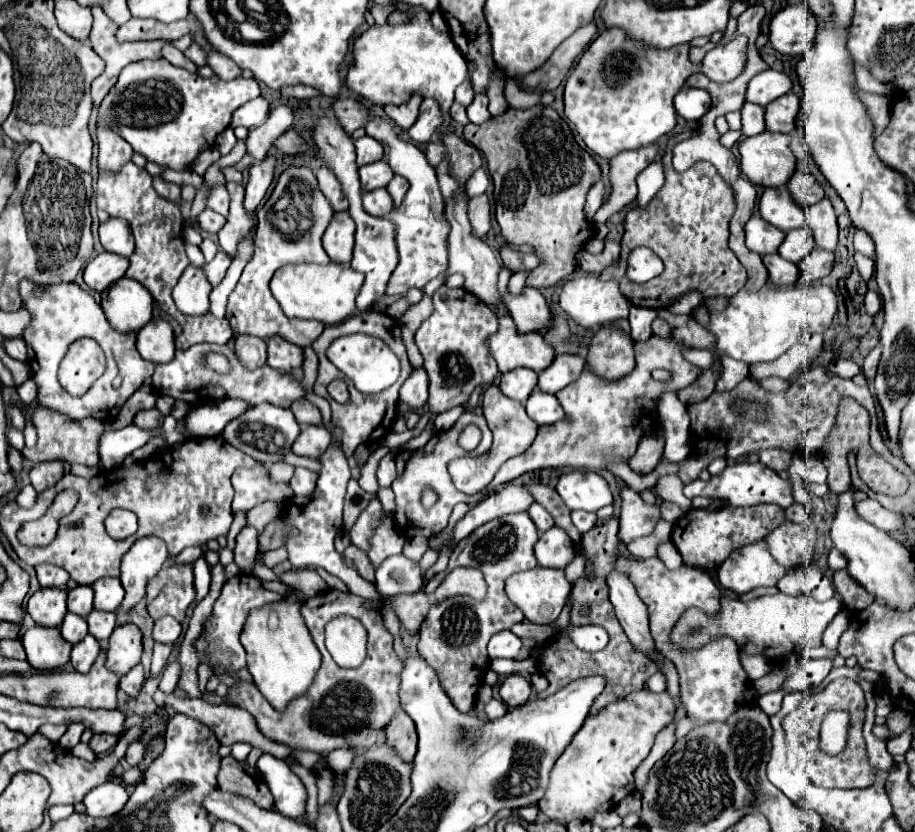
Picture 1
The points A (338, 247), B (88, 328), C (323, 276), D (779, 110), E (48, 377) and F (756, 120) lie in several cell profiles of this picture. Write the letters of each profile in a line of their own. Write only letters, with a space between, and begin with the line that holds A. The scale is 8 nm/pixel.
A
B E
C
D
F

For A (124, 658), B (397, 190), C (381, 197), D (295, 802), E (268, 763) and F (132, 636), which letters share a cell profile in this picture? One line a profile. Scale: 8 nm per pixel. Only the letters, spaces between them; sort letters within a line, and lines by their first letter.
A F
B
C
D E

